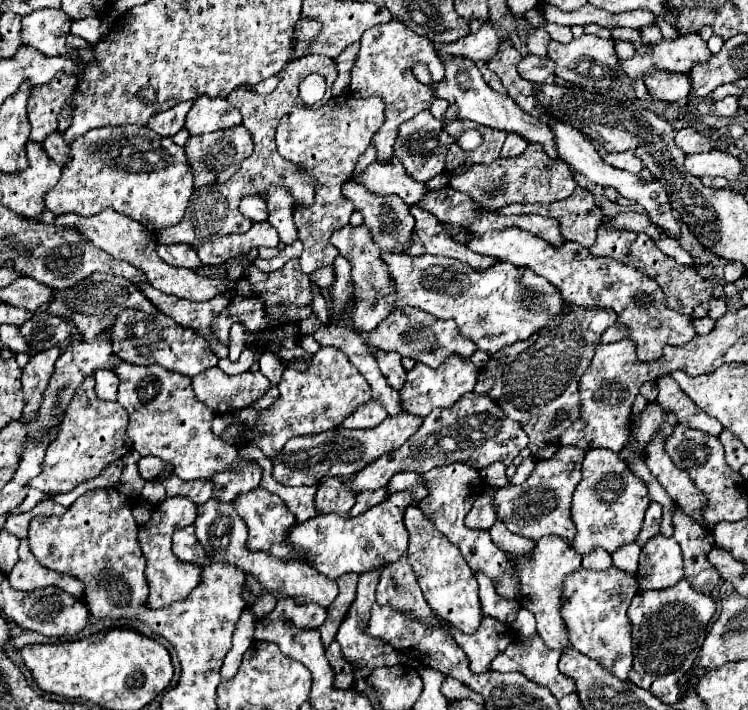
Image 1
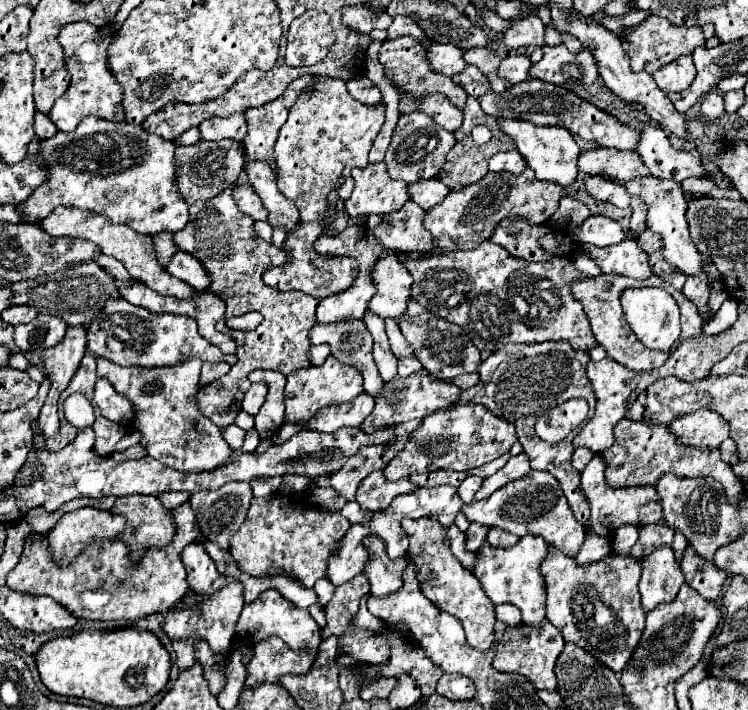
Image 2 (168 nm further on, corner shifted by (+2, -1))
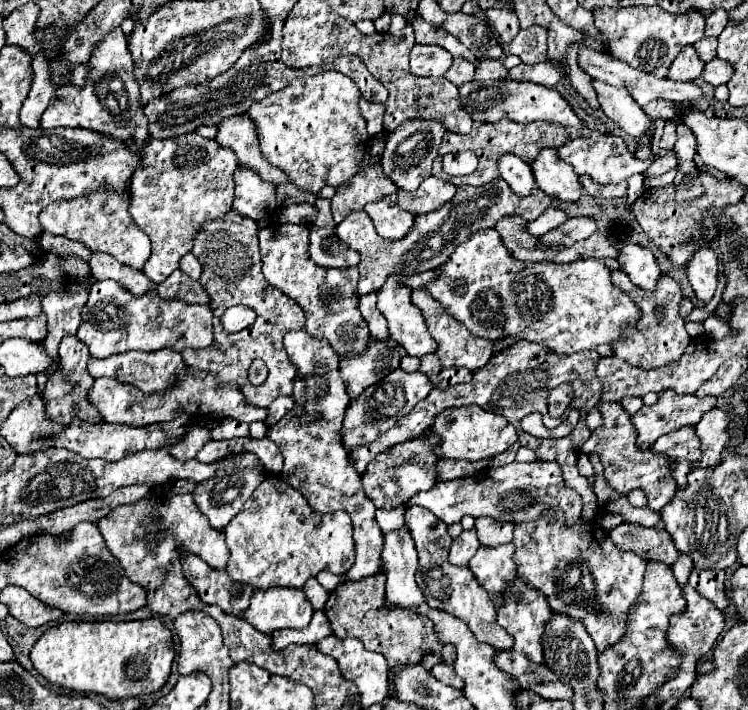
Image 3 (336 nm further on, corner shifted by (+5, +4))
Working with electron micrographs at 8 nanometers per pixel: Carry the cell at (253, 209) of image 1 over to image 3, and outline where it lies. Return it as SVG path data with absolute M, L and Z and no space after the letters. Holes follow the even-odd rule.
M240 166L234 176L236 196L232 210L256 222L268 218L276 210L276 184L266 182L252 168Z

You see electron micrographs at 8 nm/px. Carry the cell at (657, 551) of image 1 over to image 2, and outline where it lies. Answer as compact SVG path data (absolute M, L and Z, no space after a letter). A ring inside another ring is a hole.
M661 545L651 553L651 557L641 559L643 575L639 581L639 593L643 609L653 609L659 603L675 599L675 593L683 585L681 565L669 545Z

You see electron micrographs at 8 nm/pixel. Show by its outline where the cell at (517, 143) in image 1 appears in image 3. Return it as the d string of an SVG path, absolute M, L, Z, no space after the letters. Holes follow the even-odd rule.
M500 156L500 176L518 196L528 196L536 186L530 164L518 156Z

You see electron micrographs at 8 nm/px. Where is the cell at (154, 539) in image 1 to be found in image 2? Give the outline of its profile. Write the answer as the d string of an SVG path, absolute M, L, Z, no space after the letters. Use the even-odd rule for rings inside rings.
M191 501L181 503L179 507L171 509L171 519L175 521L175 537L171 539L169 545L165 545L165 549L143 549L143 555L133 561L131 559L131 549L123 543L123 541L95 541L89 545L89 549L85 549L71 567L59 567L55 565L55 561L51 561L51 555L47 553L47 541L45 535L33 533L25 539L25 547L23 547L23 555L17 563L17 567L7 575L7 587L11 587L13 591L19 593L29 593L29 595L47 595L53 597L57 603L61 603L67 611L71 611L75 617L81 619L101 619L101 621L111 621L111 619L141 619L147 617L151 613L165 613L171 607L175 607L185 593L189 591L189 583L187 583L187 575L185 575L185 567L181 563L181 549L195 541L201 533L195 521L195 513L191 509Z

